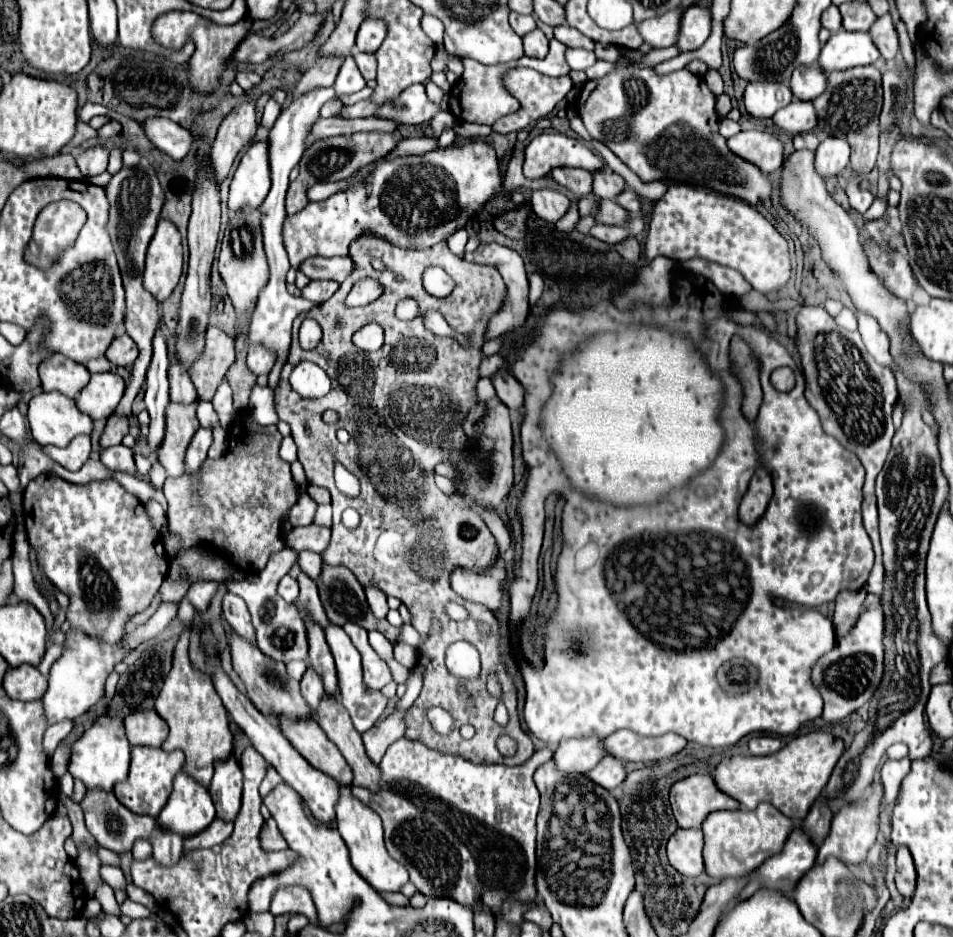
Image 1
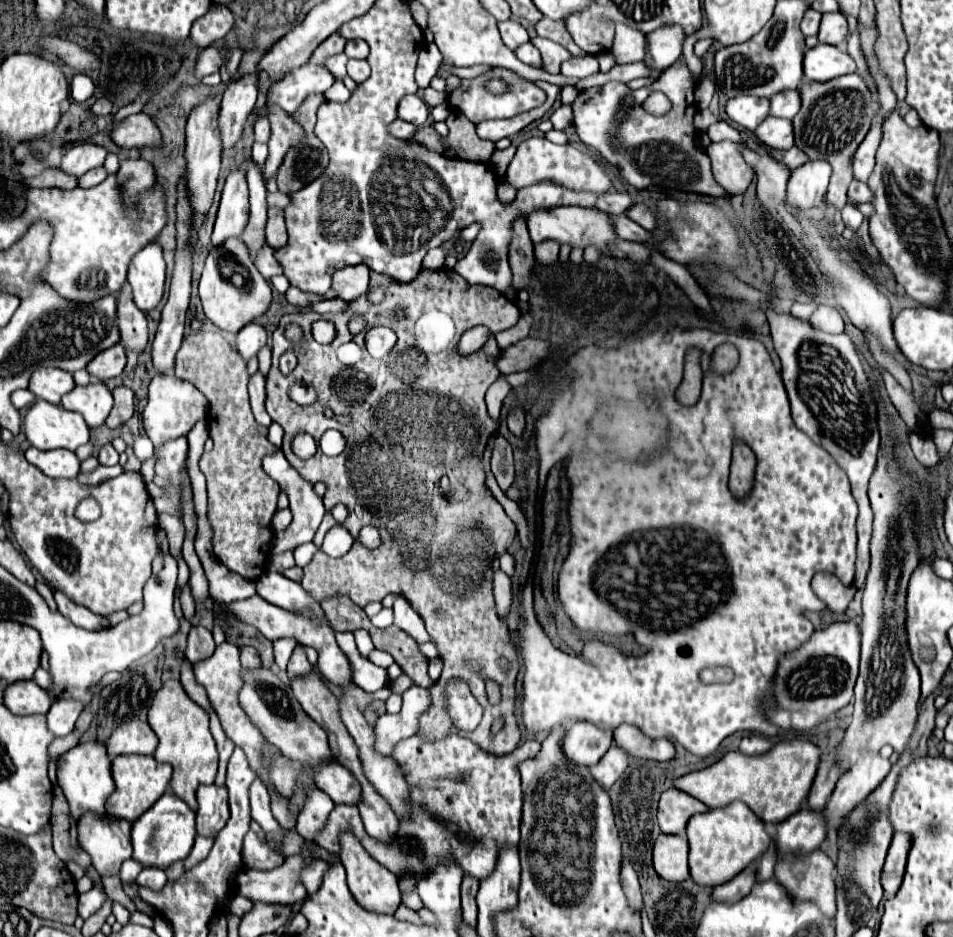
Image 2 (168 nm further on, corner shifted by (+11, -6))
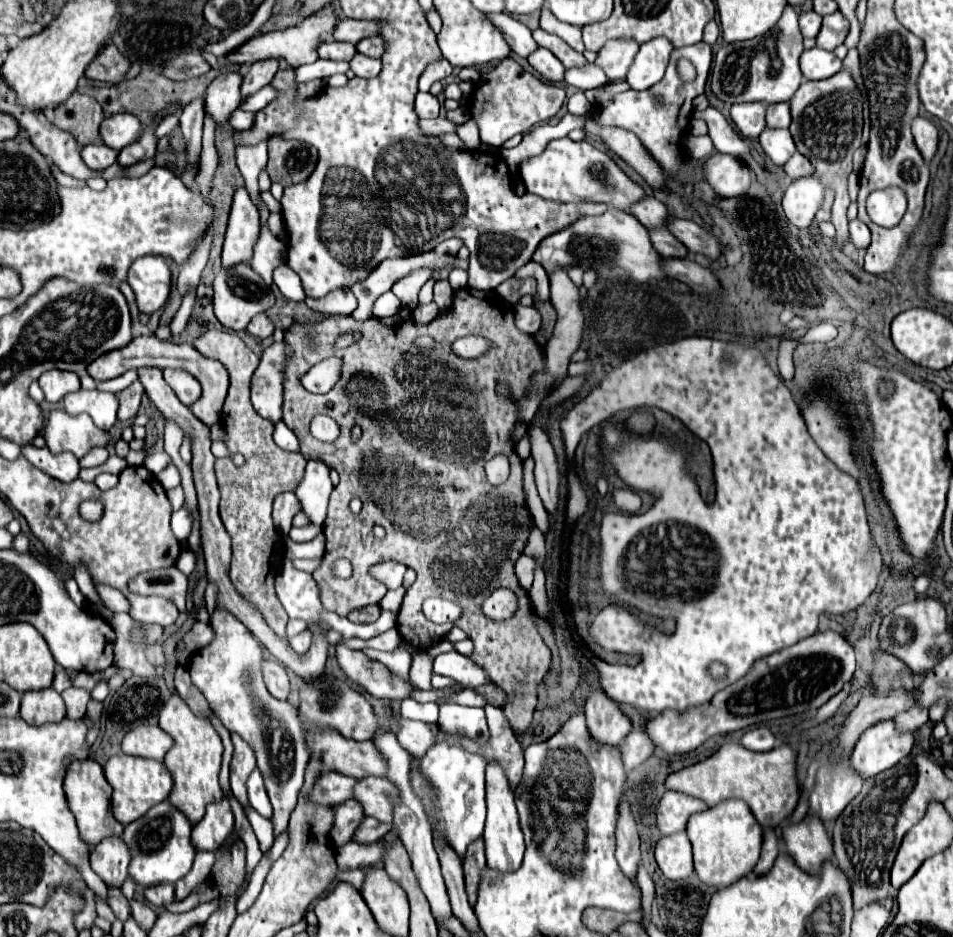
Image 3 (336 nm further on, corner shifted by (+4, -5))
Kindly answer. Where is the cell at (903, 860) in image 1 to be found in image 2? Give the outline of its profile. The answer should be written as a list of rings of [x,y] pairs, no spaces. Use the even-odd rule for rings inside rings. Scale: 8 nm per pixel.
[[[894,833],[894,839],[890,843],[886,863],[884,863],[884,869],[882,869],[882,887],[884,887],[886,899],[894,897],[898,893],[900,885],[902,885],[908,847],[910,847],[910,835]]]

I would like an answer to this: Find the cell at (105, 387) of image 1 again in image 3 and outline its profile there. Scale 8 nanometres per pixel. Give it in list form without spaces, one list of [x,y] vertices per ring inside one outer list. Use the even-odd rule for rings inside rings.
[[[79,390],[73,394],[67,394],[63,398],[65,412],[71,416],[79,414],[89,414],[91,420],[103,428],[111,430],[113,424],[117,422],[117,398],[111,392],[99,392],[99,390]]]

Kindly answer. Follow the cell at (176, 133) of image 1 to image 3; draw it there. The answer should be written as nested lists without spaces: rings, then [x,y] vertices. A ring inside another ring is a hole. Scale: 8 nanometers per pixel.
[[[113,114],[101,122],[99,134],[103,144],[111,146],[113,150],[121,150],[127,144],[135,142],[141,132],[141,122],[131,114]]]

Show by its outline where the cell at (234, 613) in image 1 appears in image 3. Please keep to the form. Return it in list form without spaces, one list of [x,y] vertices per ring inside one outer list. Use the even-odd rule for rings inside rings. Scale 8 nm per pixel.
[[[263,662],[263,678],[267,684],[267,690],[279,698],[279,700],[287,700],[289,696],[289,676],[285,672],[285,668],[277,662]]]

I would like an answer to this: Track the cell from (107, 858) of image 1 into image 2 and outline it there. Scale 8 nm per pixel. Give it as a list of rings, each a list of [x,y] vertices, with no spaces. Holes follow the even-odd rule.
[[[114,875],[114,877],[102,877],[102,885],[104,885],[104,891],[106,891],[106,895],[108,895],[110,899],[124,903],[130,913],[136,911],[132,899],[122,891],[122,883],[120,883],[120,877],[118,877],[118,875]]]

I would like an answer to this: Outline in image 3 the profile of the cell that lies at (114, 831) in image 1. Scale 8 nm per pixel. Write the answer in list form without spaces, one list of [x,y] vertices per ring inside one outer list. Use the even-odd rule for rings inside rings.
[[[117,836],[99,842],[91,850],[91,868],[111,888],[121,888],[125,882],[129,860],[131,854],[127,852],[123,838]]]

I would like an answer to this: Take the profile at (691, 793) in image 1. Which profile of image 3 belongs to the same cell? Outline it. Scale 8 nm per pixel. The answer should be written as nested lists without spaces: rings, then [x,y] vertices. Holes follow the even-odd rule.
[[[665,792],[655,808],[655,818],[657,818],[655,824],[663,836],[683,832],[689,816],[703,810],[707,810],[707,806],[693,796],[679,792]]]

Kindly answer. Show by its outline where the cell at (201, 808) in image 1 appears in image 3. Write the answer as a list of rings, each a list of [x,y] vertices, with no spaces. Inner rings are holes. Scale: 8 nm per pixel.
[[[169,802],[153,806],[145,816],[127,824],[121,838],[131,852],[129,878],[133,878],[135,886],[141,890],[151,888],[155,884],[175,884],[193,866],[195,848],[191,844],[191,824]]]

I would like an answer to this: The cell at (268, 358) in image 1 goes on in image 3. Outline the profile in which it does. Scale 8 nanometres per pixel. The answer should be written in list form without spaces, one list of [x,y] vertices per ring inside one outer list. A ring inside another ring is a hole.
[[[259,314],[259,316],[255,316],[253,320],[251,320],[251,324],[247,326],[247,332],[251,332],[253,336],[257,336],[257,338],[267,338],[267,336],[271,336],[273,334],[273,322],[267,318],[267,314]]]

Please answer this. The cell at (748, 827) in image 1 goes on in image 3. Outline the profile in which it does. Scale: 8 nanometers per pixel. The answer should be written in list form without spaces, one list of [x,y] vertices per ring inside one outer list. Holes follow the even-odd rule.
[[[725,800],[705,812],[693,814],[687,822],[687,836],[693,844],[693,862],[699,880],[707,886],[723,888],[751,874],[761,852],[763,828],[743,800]]]

